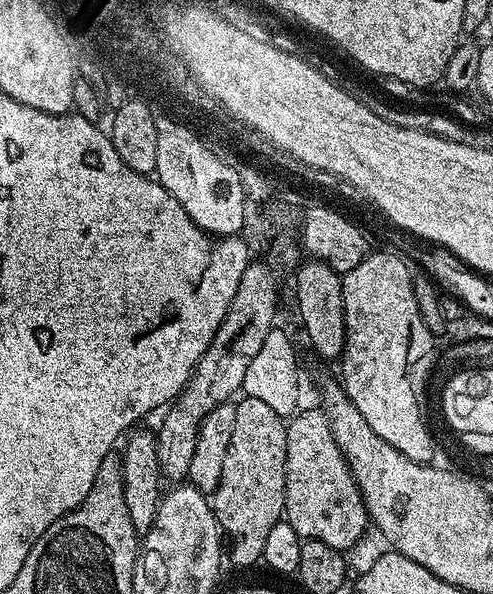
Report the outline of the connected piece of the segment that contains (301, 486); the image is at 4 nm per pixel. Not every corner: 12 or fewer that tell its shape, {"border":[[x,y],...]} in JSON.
{"border":[[323,410],[286,423],[284,519],[347,552],[369,530]]}

